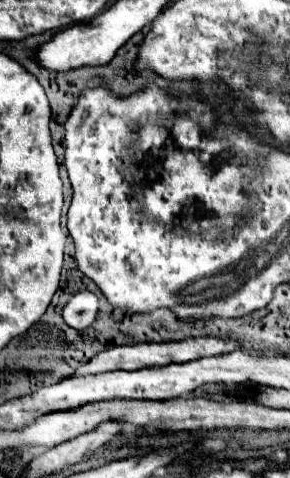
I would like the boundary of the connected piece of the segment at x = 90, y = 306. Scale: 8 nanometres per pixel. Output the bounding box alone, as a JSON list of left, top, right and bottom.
[62,291,98,331]

